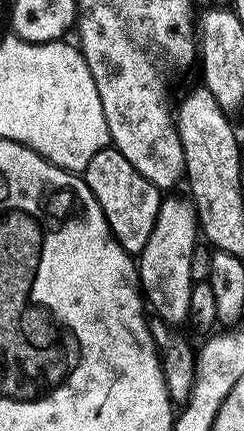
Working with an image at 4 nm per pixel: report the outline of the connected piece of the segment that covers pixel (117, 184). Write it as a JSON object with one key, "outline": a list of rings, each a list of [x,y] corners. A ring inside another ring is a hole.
{"outline":[[[114,147],[98,151],[98,155],[94,155],[90,163],[86,163],[82,176],[94,199],[98,199],[98,207],[102,207],[102,215],[106,215],[106,223],[110,223],[110,231],[116,242],[130,254],[141,253],[158,219],[161,190],[156,189],[150,179],[138,175],[130,159],[126,159],[126,155],[122,155]]]}

